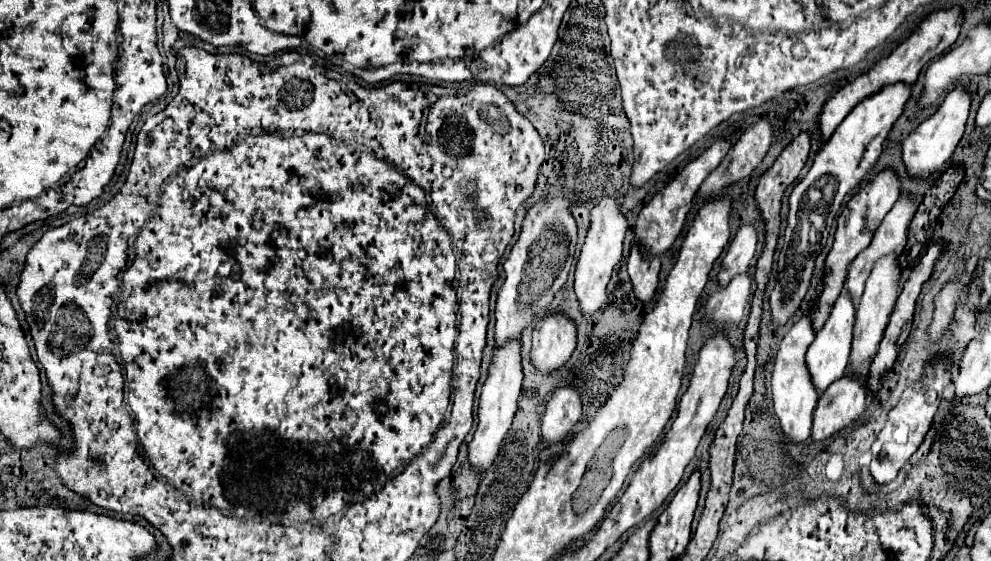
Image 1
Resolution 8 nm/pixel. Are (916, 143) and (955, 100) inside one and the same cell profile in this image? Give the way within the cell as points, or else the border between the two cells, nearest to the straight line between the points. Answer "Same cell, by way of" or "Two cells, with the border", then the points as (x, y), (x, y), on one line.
Same cell, by way of (938, 138)

